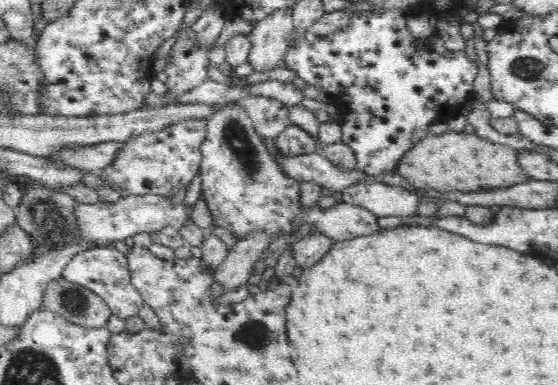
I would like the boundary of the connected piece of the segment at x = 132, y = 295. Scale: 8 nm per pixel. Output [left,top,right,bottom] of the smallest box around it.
[62,246,143,320]

